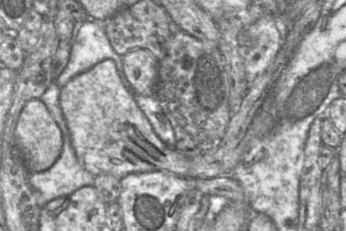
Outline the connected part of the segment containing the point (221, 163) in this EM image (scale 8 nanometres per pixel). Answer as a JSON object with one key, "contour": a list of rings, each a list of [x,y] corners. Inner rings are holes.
{"contour":[[[110,59],[97,63],[61,87],[59,101],[77,159],[95,177],[109,173],[121,179],[130,173],[153,171],[166,171],[188,178],[231,176],[250,141],[259,140],[270,133],[275,124],[273,97],[270,95],[236,148],[226,149],[221,144],[204,154],[185,156],[174,147],[168,147],[157,136],[132,92],[122,82],[114,61]]]}

